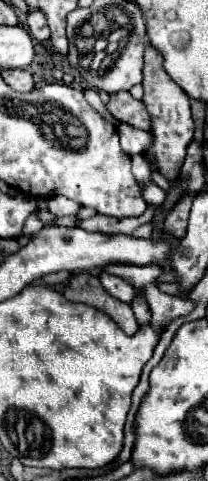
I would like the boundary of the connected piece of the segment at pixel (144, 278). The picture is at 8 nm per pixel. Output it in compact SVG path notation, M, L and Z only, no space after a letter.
M110 264L104 268L110 274L116 274L120 278L124 278L126 282L132 282L136 288L144 290L146 284L156 282L156 278L162 274L162 268L156 264L150 266L122 266L122 264Z

